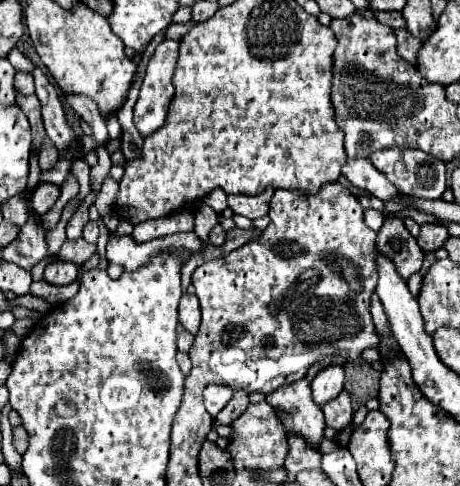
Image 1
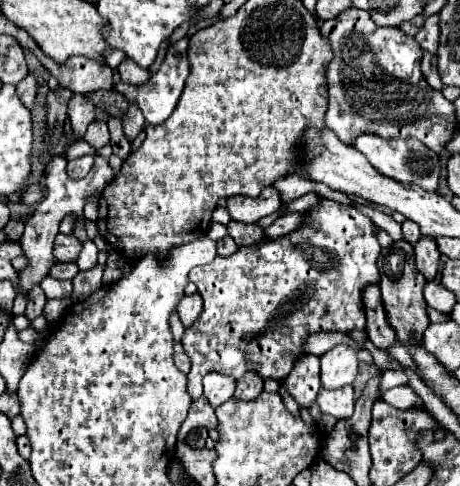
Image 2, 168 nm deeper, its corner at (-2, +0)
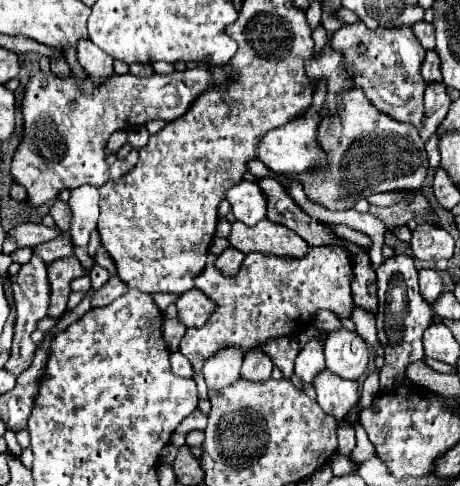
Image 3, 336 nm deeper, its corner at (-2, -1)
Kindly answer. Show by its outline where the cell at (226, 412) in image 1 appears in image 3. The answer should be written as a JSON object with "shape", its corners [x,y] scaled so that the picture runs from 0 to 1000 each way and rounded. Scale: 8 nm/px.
{"shape":[[[541,718],[541,726],[533,726],[524,776],[541,784],[576,784],[589,776],[589,759],[593,759],[593,747],[567,718]]]}

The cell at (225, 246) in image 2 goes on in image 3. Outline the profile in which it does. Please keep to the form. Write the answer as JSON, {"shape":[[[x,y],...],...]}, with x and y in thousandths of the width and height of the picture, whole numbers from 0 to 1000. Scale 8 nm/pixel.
{"shape":[[[498,508],[498,512],[489,512],[489,516],[472,529],[467,549],[472,549],[485,566],[498,566],[498,570],[502,570],[502,566],[515,566],[515,558],[524,553],[528,533],[533,533],[533,521]]]}

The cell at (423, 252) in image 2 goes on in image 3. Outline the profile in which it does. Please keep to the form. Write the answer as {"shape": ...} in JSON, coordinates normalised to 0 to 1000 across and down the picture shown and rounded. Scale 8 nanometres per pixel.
{"shape":[[[915,553],[911,558],[911,591],[915,591],[915,611],[933,628],[941,628],[963,599],[963,582],[959,582],[954,562],[941,553]]]}

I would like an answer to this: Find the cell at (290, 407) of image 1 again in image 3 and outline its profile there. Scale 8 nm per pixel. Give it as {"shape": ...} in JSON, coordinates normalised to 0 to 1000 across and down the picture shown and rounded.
{"shape":[[[680,693],[646,730],[641,739],[641,772],[654,776],[659,788],[680,788],[689,767],[707,759],[702,739],[702,706],[693,693]]]}

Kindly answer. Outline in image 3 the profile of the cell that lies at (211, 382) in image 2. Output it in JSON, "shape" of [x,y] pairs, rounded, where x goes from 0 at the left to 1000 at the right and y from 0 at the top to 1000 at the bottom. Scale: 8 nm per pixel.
{"shape":[[[489,714],[485,722],[459,730],[441,751],[450,796],[480,805],[498,788],[511,788],[511,780],[520,780],[524,747],[528,747],[528,722],[520,714]]]}

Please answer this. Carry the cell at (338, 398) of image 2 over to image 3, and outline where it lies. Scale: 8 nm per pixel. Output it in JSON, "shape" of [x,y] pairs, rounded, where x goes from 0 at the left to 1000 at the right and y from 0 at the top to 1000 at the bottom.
{"shape":[[[702,759],[685,776],[680,796],[689,805],[689,829],[698,833],[698,842],[715,854],[728,854],[733,866],[741,866],[759,850],[759,842],[780,825],[776,784],[737,780],[715,759]]]}

